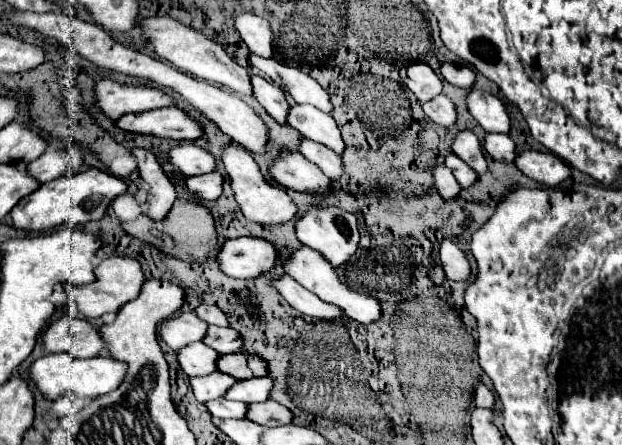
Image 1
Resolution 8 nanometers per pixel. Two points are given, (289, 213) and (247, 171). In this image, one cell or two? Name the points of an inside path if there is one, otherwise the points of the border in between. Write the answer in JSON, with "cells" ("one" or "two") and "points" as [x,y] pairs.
{"cells":"one","points":[[261,200]]}

